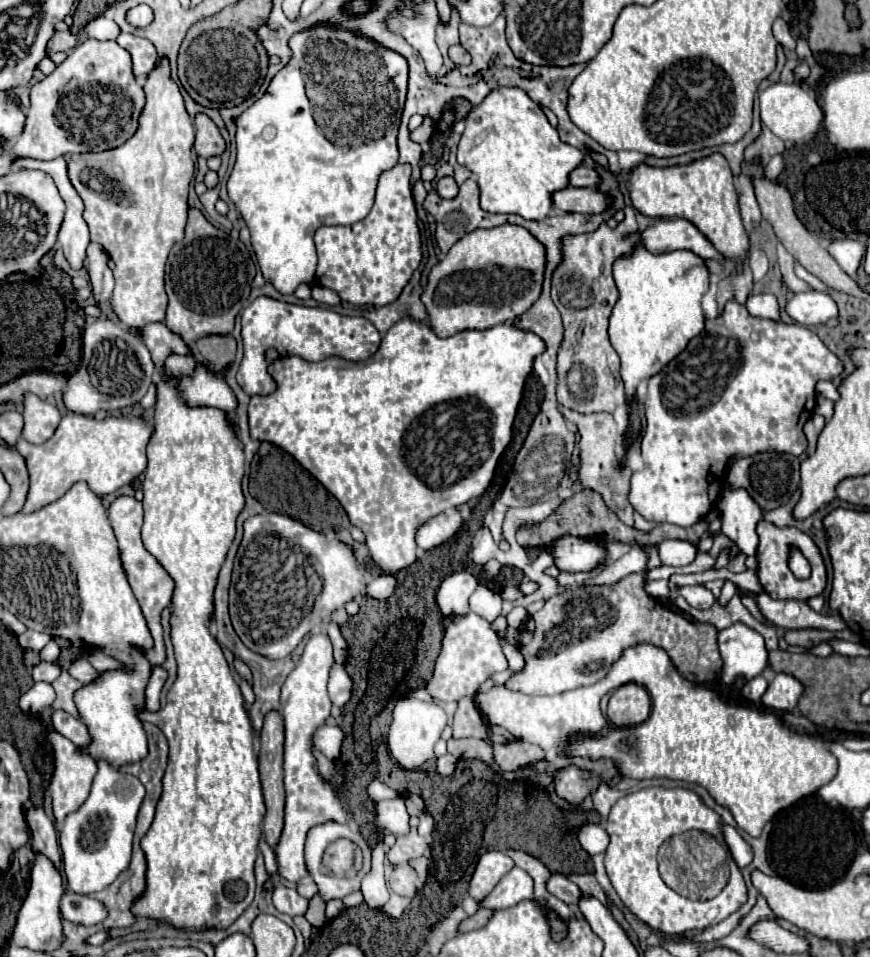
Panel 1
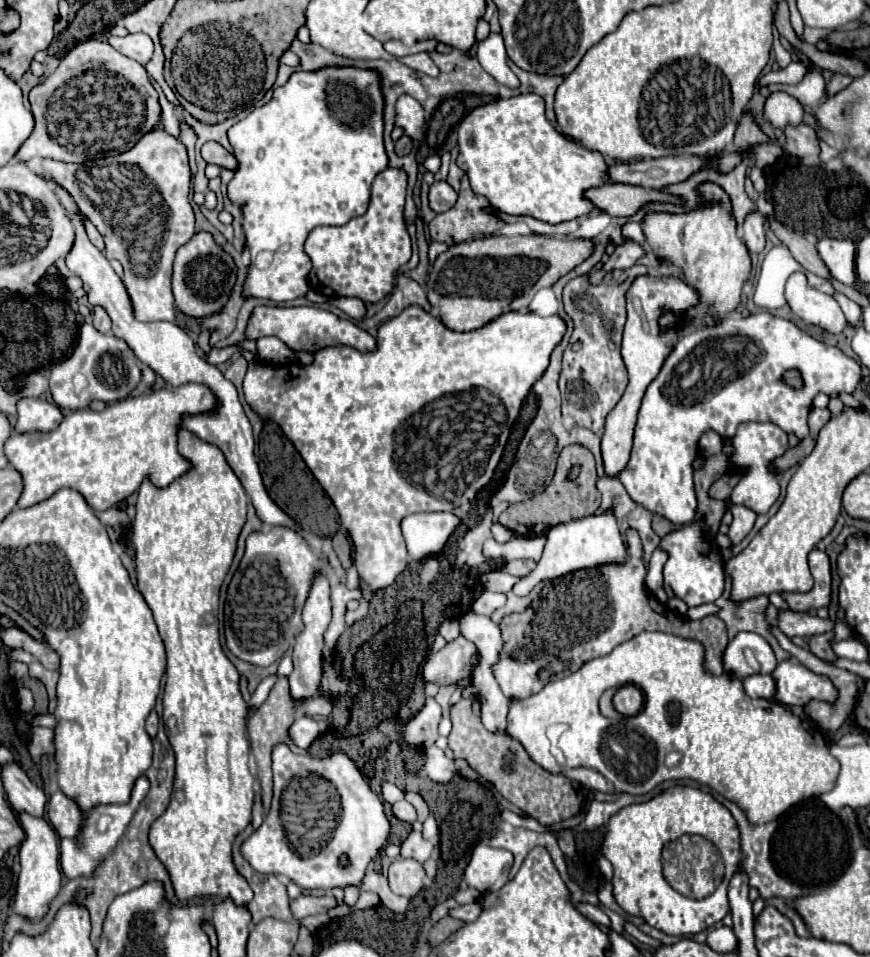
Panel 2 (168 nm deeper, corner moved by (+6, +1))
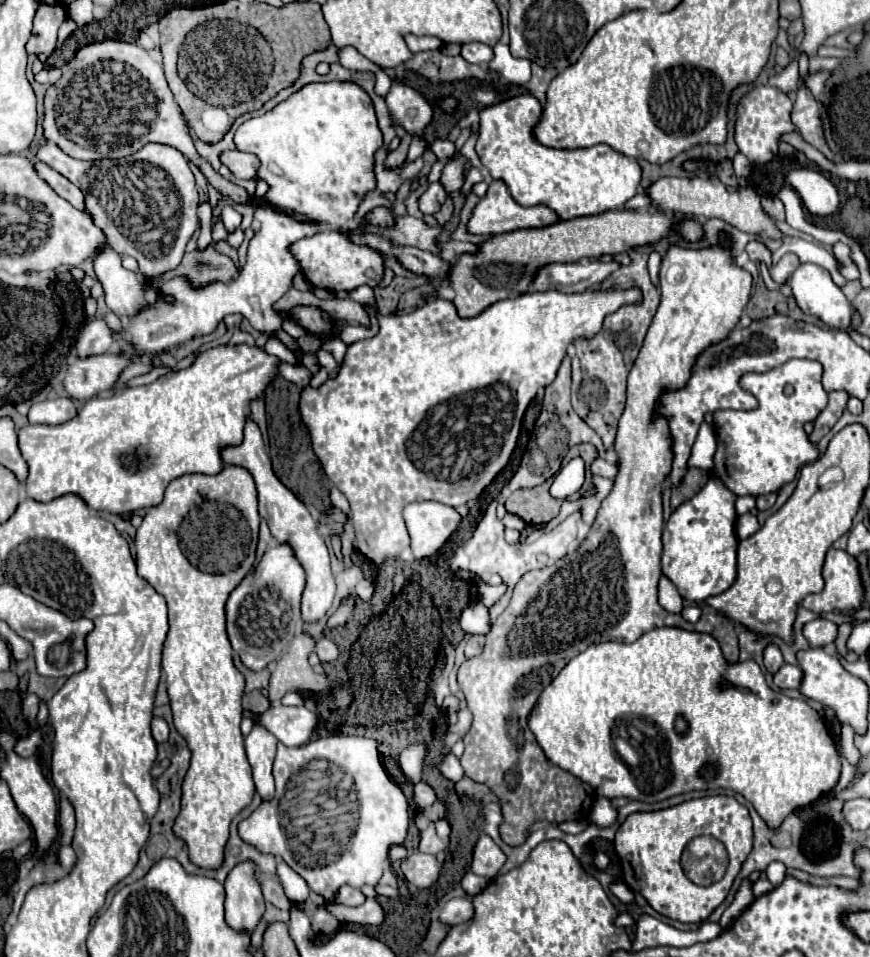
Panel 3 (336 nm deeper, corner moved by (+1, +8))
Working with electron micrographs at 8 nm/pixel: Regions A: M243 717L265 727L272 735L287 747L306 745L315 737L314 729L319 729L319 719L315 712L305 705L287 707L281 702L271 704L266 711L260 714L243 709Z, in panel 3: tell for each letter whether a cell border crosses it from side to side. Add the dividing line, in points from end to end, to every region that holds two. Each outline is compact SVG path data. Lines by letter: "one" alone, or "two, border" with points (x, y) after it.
A: one

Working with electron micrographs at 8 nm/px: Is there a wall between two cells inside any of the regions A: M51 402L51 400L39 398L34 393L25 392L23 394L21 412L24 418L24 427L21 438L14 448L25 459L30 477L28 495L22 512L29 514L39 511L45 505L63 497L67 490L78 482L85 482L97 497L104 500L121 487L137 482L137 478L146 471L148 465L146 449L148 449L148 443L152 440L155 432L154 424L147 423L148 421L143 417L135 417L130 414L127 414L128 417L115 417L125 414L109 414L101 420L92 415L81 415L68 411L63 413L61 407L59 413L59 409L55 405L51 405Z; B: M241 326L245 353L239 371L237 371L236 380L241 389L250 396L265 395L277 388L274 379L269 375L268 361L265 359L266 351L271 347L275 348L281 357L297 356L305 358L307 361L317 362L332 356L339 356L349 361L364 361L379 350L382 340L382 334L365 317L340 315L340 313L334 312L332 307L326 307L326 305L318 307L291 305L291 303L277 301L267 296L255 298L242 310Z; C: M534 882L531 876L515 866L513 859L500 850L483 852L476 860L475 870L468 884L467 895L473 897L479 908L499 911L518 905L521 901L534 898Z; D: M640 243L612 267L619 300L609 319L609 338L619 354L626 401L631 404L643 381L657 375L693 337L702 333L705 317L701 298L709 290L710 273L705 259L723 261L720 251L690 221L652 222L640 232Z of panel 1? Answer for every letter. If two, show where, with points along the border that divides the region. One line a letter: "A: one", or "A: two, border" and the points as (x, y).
A: two, border (63, 413), (55, 432), (45, 442), (34, 444), (25, 438), (21, 438)
B: one
C: two, border (514, 865), (497, 884), (479, 903)
D: two, border (641, 243), (643, 247), (654, 254), (682, 249), (704, 259)

